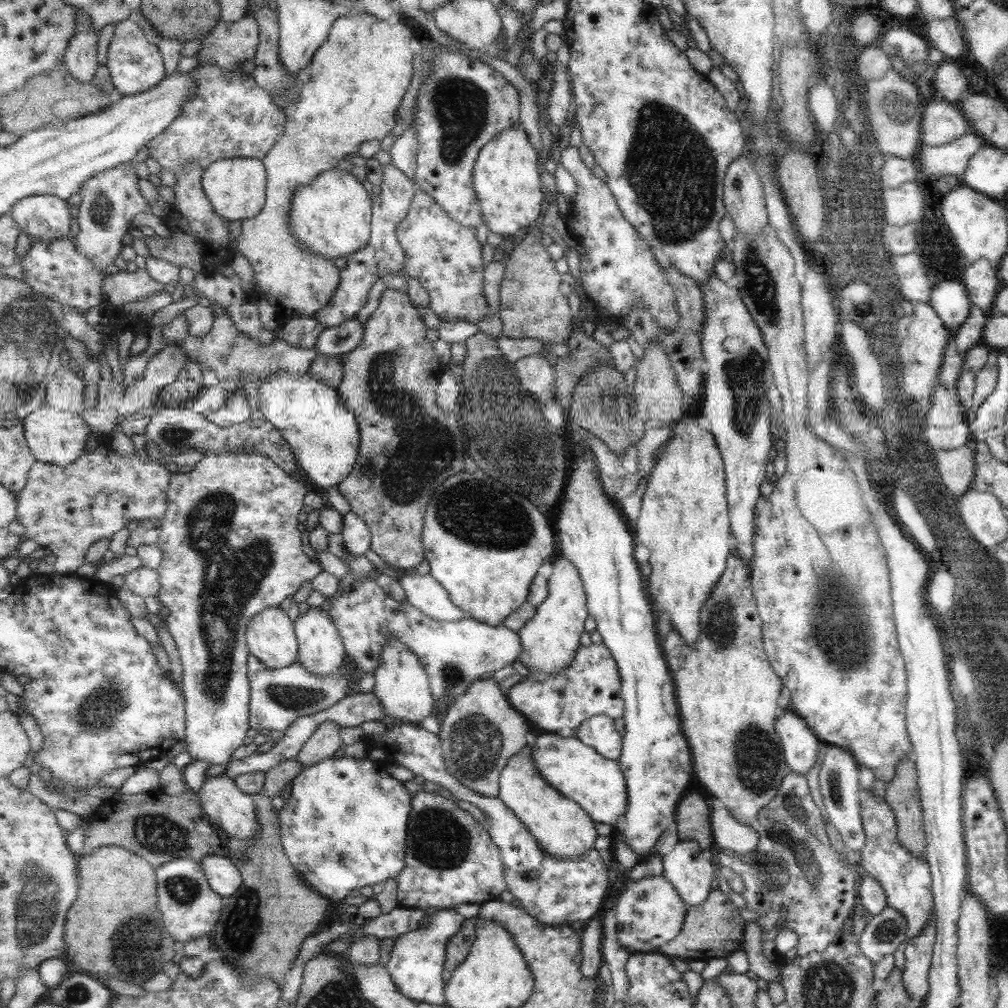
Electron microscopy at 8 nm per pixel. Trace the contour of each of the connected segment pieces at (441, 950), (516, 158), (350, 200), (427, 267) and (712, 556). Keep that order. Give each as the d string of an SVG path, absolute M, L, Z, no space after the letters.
M453 907L441 908L437 913L430 911L428 920L419 930L412 930L395 940L391 957L386 967L401 994L415 1001L435 1006L446 1006L446 983L443 968L446 968L447 942L461 930L465 919Z
M522 127L499 133L479 153L474 170L474 189L482 205L484 224L505 238L529 228L543 214L544 184L537 168L537 150Z
M335 167L326 170L311 184L297 186L289 212L289 227L304 248L329 260L347 258L371 240L373 199L353 174Z
M421 189L417 190L406 219L398 226L407 257L405 270L425 288L429 306L442 320L477 324L491 312L484 292L484 247L475 232L475 228L463 226L445 212L434 196Z
M688 415L672 427L671 439L668 441L668 445L664 452L659 456L656 467L652 470L652 475L646 487L646 491L642 497L640 515L638 516L634 531L638 545L645 546L650 552L652 573L646 578L646 581L649 588L649 595L653 600L652 607L655 610L655 614L660 612L660 610L664 610L664 612L669 615L672 627L674 626L674 628L679 631L679 635L685 639L687 644L695 646L702 633L701 620L704 604L707 602L708 594L710 594L710 591L714 588L715 583L718 582L729 556L729 544L727 544L727 540L729 540L729 520L727 520L727 506L725 506L723 464L721 464L721 458L719 458L719 454L717 454L717 446L715 446L715 442L713 442L711 433L707 432L707 429L699 426L696 417Z

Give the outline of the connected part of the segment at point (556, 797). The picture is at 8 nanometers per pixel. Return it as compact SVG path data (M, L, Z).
M532 737L528 745L507 763L500 776L501 800L527 825L545 853L556 858L581 860L594 850L597 842L595 820L574 800L553 788L540 773L532 757Z

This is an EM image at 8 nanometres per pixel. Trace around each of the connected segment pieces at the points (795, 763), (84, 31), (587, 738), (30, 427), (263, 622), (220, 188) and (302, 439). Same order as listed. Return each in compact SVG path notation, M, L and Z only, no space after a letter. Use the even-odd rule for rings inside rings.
M789 707L779 712L774 729L783 750L785 764L791 771L804 776L816 760L821 741Z
M85 9L78 10L78 33L70 40L68 49L64 54L67 70L77 79L91 83L99 68L97 60L97 39L94 23L97 19Z
M606 714L591 716L578 728L576 737L611 760L621 758L623 737L617 732L615 718L612 716Z
M47 404L35 409L23 419L26 439L37 460L65 468L77 463L86 454L87 438L93 434L90 424L80 414L51 408Z
M280 607L267 608L248 624L250 653L269 668L285 668L298 662L299 643L295 614Z
M237 156L235 159L218 160L206 168L202 180L206 195L213 203L214 211L229 221L245 221L255 218L266 205L266 194L268 193L268 172L263 160L256 158L245 158Z
M277 371L273 377L258 383L258 411L281 431L311 482L327 489L347 479L358 464L362 436L357 417L339 395L339 388L309 374L290 376L287 371Z

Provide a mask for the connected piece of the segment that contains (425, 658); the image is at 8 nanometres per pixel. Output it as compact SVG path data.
M371 577L355 578L352 587L342 587L342 593L331 604L327 610L333 622L337 625L344 640L346 656L349 663L358 670L359 673L371 673L382 662L382 651L386 646L386 640L390 636L398 636L419 658L430 676L430 687L433 696L437 700L452 702L461 698L471 685L485 676L488 677L496 670L501 670L509 664L518 660L523 652L523 643L517 630L511 630L504 624L491 626L475 620L473 618L461 619L458 621L440 621L423 614L419 608L415 608L411 602L406 600L401 604L391 594L381 588Z

